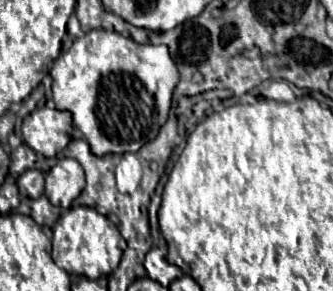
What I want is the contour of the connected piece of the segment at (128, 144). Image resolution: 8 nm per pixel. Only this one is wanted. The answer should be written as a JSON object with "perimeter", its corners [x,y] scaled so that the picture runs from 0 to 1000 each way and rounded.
{"perimeter":[[[279,100],[225,134],[213,168],[165,203],[147,251],[159,265],[165,361],[219,395],[219,430],[249,457],[285,533],[405,526],[429,491],[453,485],[508,402],[514,326],[538,278],[532,223],[508,196],[495,155],[417,155],[393,127],[369,127],[363,113],[321,100]]]}

